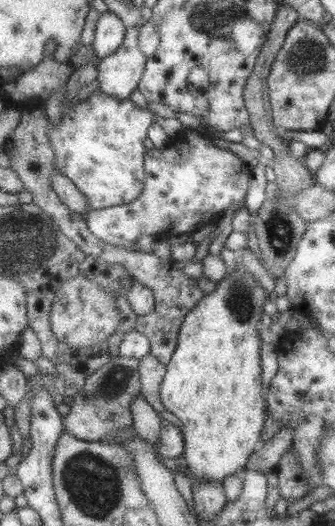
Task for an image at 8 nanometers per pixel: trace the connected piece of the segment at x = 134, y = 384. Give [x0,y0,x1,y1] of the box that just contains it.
[64,353,141,441]

